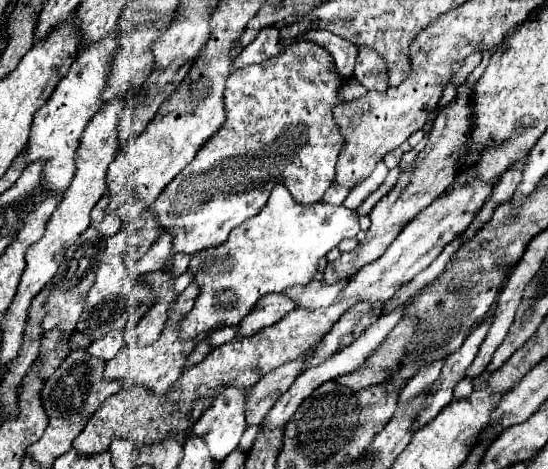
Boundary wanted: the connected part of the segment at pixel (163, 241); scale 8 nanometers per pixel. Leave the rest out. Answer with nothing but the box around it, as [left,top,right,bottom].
[130,233,174,277]

